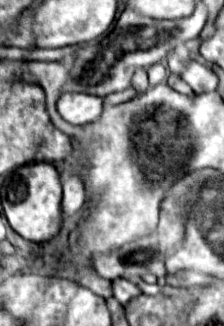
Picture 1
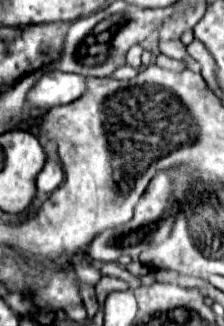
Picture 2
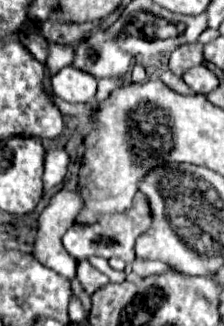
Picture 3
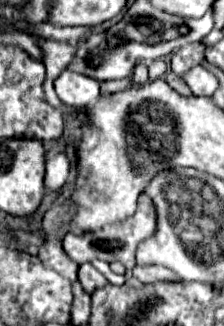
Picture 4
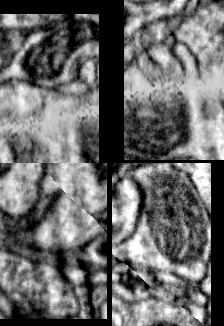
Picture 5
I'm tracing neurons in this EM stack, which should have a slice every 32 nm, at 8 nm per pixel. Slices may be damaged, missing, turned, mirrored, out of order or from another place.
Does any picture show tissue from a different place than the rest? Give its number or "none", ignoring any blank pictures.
none

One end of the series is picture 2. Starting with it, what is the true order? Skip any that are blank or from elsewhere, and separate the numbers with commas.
2, 5, 1, 4, 3

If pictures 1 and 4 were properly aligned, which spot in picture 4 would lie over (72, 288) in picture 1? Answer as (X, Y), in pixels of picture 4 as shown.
(40, 267)

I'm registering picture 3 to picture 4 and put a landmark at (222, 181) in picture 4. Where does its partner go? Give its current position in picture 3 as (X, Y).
(220, 177)

